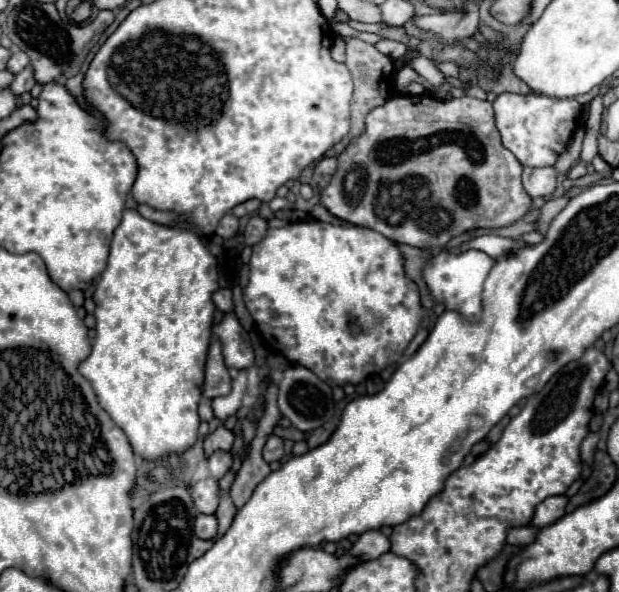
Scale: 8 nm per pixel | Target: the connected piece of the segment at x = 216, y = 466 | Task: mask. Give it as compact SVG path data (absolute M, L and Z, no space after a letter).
M218 451L208 459L208 469L214 479L222 479L230 467L232 467L232 457L226 451Z

